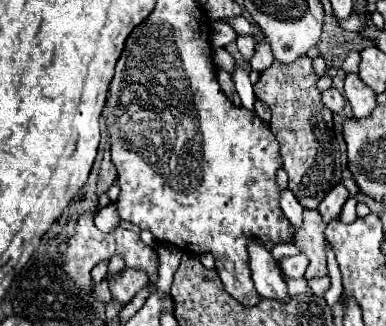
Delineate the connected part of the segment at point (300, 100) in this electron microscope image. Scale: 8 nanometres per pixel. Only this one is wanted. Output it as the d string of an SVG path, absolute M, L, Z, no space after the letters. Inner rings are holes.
M304 55L290 65L274 61L264 73L260 73L258 83L254 85L256 97L270 105L272 111L270 131L280 143L284 169L290 179L288 187L306 209L316 209L324 195L342 181L340 149L334 139L332 111L328 111L328 107L320 99L320 91L316 87L318 79L320 77L312 69L312 59ZM288 123L292 127L296 151L290 149Z

